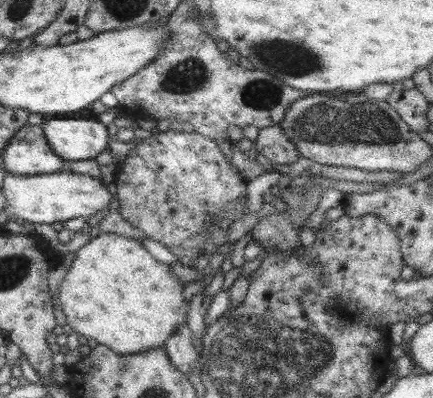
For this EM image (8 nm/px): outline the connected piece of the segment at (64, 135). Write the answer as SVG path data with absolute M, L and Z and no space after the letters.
M55 116L41 128L49 146L66 163L95 159L108 148L108 128L100 120Z

